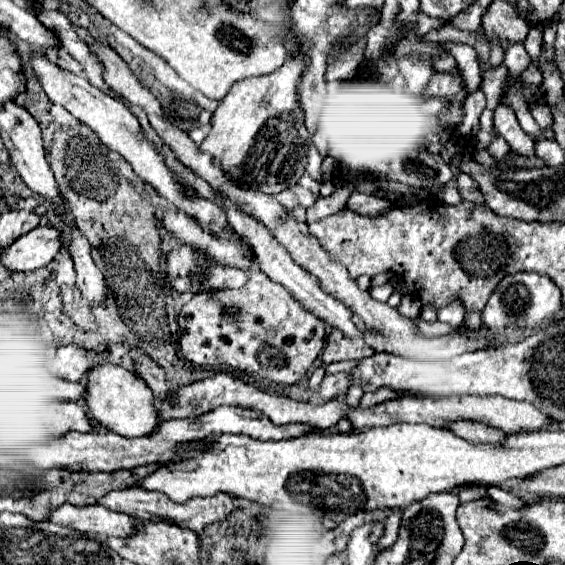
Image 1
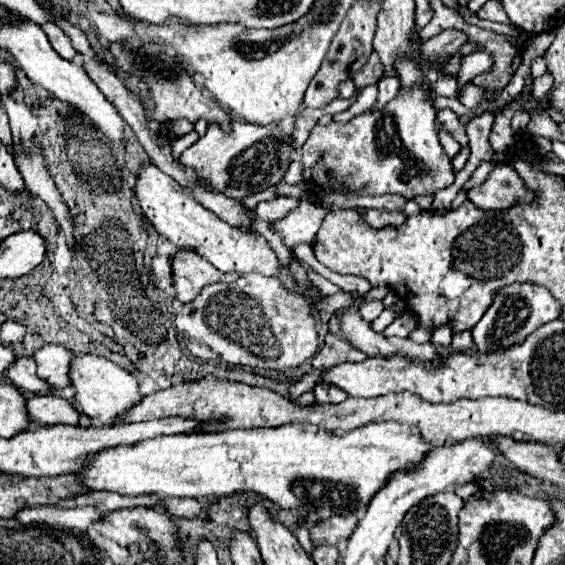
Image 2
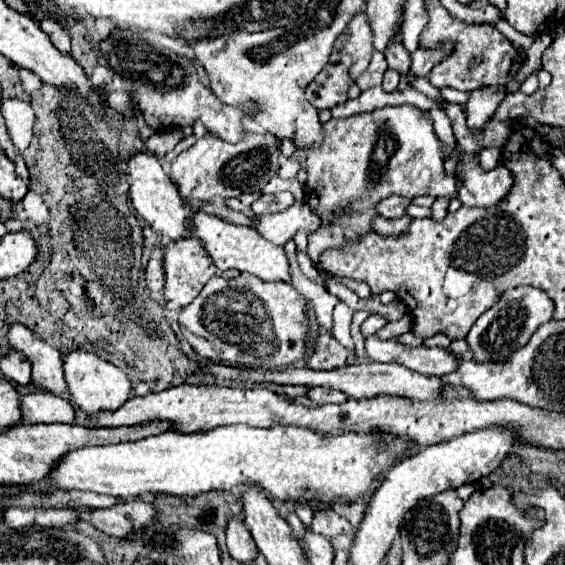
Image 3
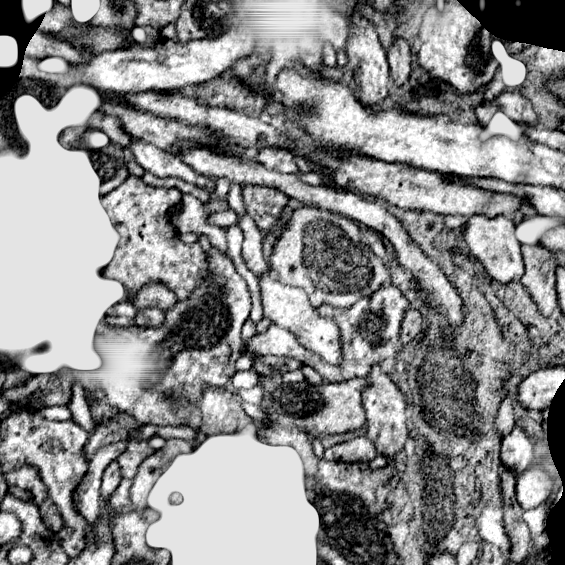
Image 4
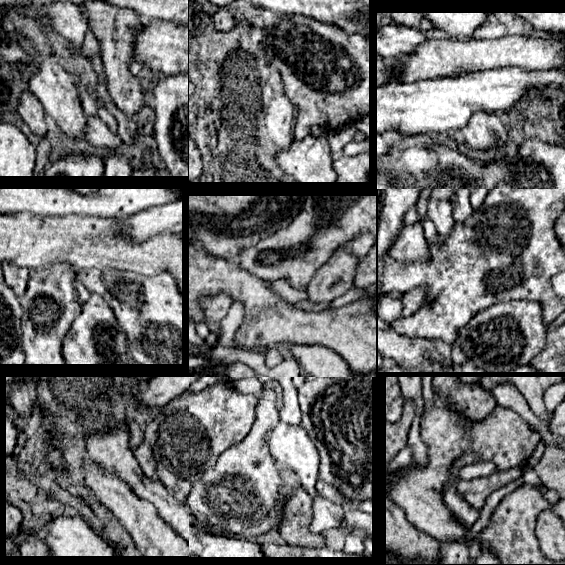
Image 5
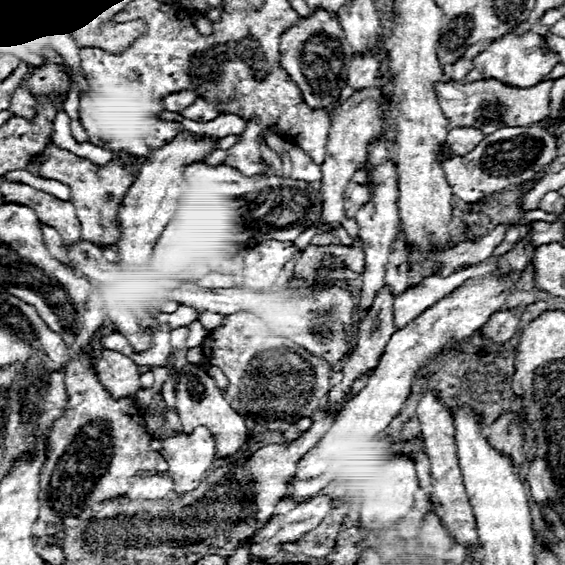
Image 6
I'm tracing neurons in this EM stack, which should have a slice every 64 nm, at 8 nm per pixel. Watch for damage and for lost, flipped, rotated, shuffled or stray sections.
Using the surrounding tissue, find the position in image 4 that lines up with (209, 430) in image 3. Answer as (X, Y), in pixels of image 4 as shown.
(395, 162)

